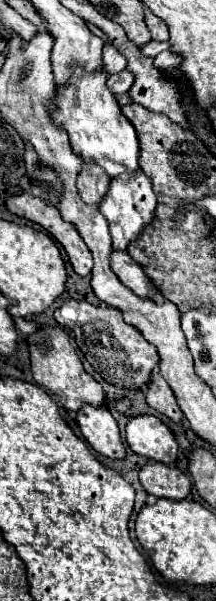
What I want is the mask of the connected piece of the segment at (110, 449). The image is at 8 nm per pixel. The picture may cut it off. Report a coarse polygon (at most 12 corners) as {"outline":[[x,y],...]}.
{"outline":[[85,405],[77,423],[91,449],[125,459],[117,421],[107,407]]}

